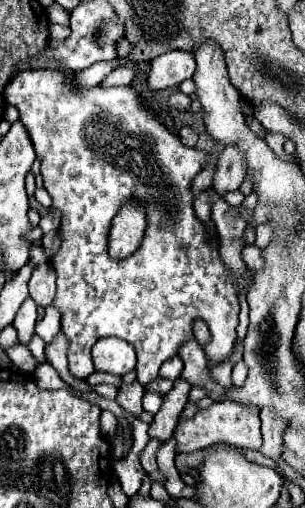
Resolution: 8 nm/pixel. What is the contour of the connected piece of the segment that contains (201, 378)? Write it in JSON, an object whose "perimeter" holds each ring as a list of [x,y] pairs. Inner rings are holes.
{"perimeter":[[[195,338],[187,340],[177,356],[183,360],[185,364],[185,370],[183,370],[183,380],[191,382],[193,386],[205,386],[209,390],[209,396],[215,398],[215,400],[221,400],[221,394],[225,392],[223,386],[215,384],[213,378],[209,376],[209,364],[207,364],[207,358],[205,358],[205,352],[203,348],[197,344]]]}

